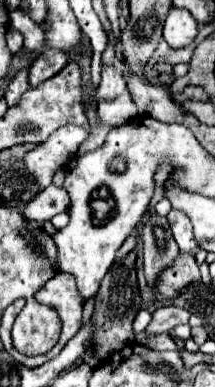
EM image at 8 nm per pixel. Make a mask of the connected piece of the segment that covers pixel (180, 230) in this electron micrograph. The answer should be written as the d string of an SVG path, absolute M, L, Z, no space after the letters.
M171 210L167 218L169 218L169 224L171 224L171 230L173 230L173 236L175 236L175 242L179 250L195 254L197 244L193 240L193 230L191 230L189 218L183 212L179 212L179 210Z

